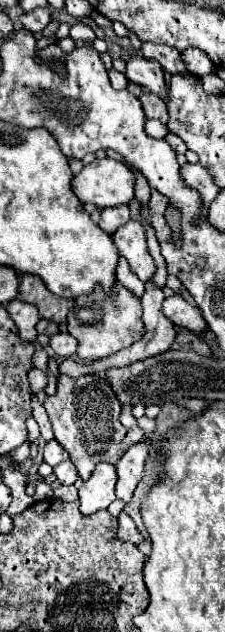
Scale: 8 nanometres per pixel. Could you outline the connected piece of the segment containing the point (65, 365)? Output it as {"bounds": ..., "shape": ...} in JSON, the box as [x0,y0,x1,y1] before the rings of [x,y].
{"bounds":[58,282,176,378],"shape":[[[148,282],[148,284],[146,284],[146,292],[144,292],[144,296],[142,296],[142,310],[144,310],[142,322],[144,322],[144,330],[146,330],[144,336],[142,336],[142,340],[136,342],[136,344],[132,344],[130,348],[124,348],[124,350],[120,350],[120,352],[116,352],[116,354],[112,354],[112,356],[108,356],[108,358],[102,358],[102,360],[96,360],[96,362],[90,362],[90,364],[80,364],[80,362],[68,358],[68,360],[64,360],[64,362],[58,366],[58,372],[60,372],[60,374],[68,374],[70,378],[78,378],[80,374],[104,372],[106,368],[114,368],[114,366],[122,368],[122,366],[128,366],[128,364],[132,364],[132,362],[136,362],[136,360],[144,360],[144,358],[150,358],[150,356],[156,356],[156,354],[160,354],[160,352],[170,350],[170,346],[172,346],[174,338],[176,338],[176,330],[174,330],[174,324],[172,324],[172,322],[162,314],[162,310],[160,310],[160,308],[162,308],[162,300],[164,300],[164,292],[162,292],[160,288],[156,288],[152,282]]]}

